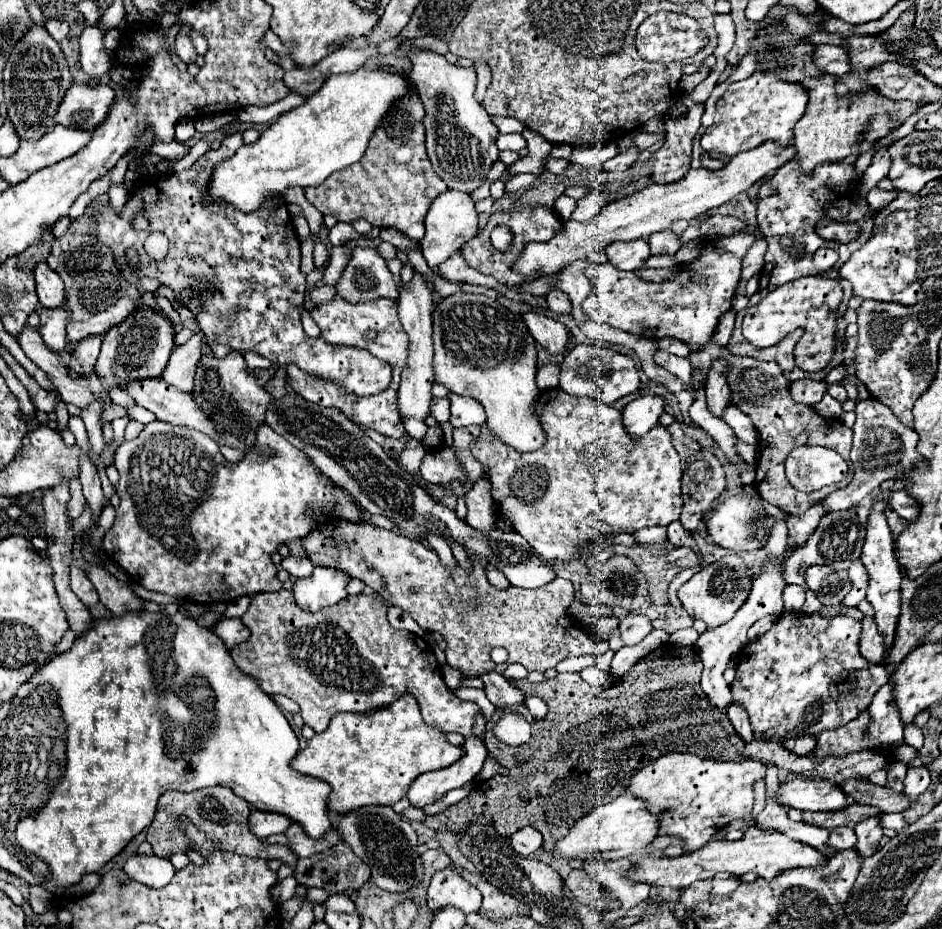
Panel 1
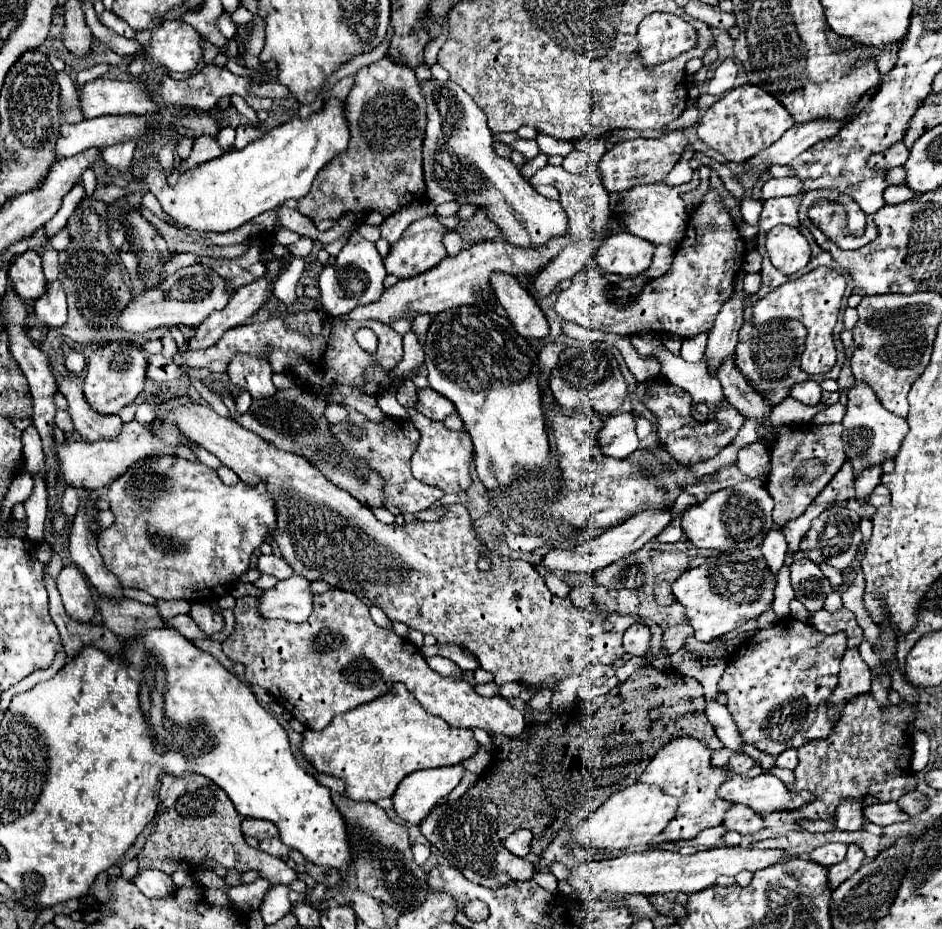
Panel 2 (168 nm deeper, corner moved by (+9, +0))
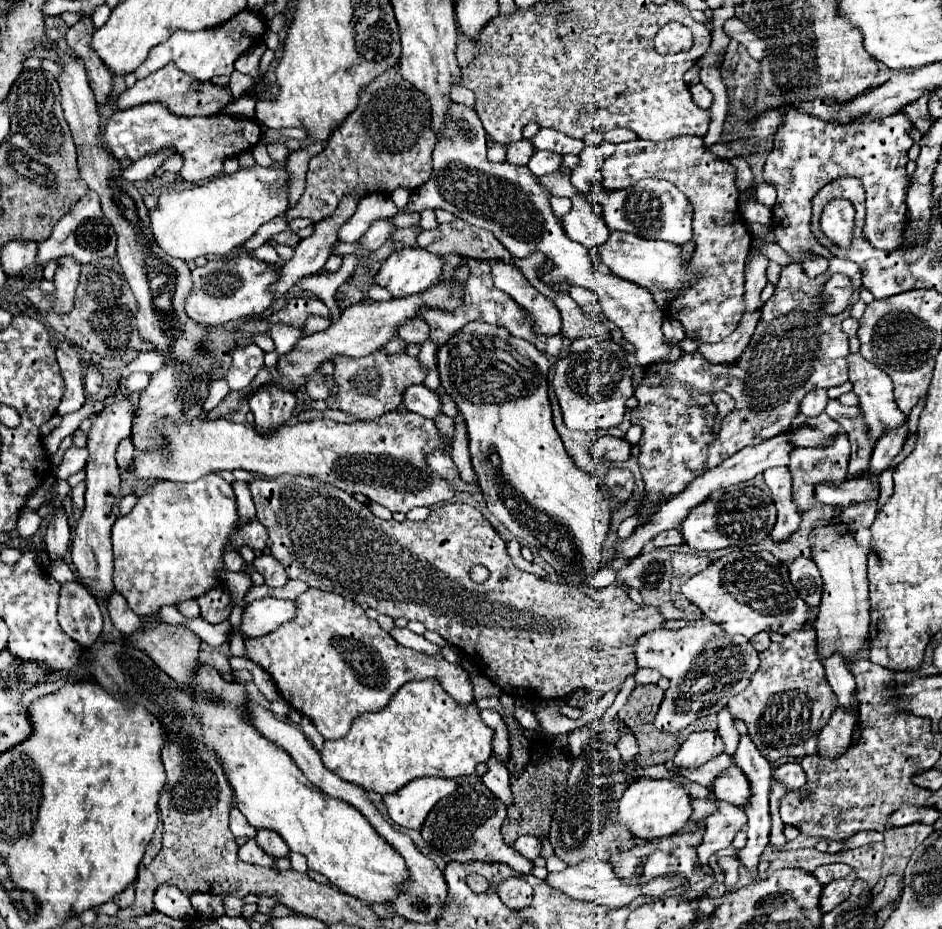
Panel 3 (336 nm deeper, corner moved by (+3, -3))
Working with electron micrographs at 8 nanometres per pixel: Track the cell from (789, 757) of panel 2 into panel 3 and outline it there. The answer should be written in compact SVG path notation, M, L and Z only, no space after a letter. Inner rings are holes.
M796 762L796 764L780 764L776 770L774 770L774 780L780 782L782 786L786 786L788 790L800 790L804 784L806 784L806 774L802 770L802 766Z

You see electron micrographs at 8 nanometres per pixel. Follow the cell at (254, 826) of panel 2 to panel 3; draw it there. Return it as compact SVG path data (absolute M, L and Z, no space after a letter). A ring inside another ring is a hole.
M258 830L258 834L256 834L256 840L258 840L258 846L266 852L266 854L270 854L270 856L274 856L274 858L284 858L284 856L288 856L288 844L276 834L276 832L272 832L272 830Z

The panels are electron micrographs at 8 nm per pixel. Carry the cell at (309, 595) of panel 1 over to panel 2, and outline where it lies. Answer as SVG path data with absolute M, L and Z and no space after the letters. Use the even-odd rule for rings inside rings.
M292 575L290 579L278 581L276 587L264 591L260 597L260 615L280 617L294 623L304 623L312 613L314 591L312 581L300 575Z

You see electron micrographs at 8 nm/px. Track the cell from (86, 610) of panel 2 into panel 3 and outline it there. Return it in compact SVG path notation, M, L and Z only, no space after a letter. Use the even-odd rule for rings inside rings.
M82 582L62 584L58 622L62 630L84 648L98 640L102 632L102 612L98 602L82 586Z

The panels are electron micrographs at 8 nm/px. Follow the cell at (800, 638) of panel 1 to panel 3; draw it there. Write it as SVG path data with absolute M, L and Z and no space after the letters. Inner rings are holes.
M802 628L784 636L782 644L772 642L770 648L760 654L762 662L750 686L728 704L730 714L746 724L748 736L768 762L776 762L784 756L804 758L816 754L818 734L838 706L814 648L814 628Z

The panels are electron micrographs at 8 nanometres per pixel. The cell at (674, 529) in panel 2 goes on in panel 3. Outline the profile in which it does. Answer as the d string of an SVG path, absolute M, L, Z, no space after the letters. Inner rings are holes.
M672 528L672 530L664 530L664 532L660 532L652 542L654 542L654 546L656 546L656 548L664 548L664 546L682 544L684 540L682 540L680 530L678 530L678 528Z

